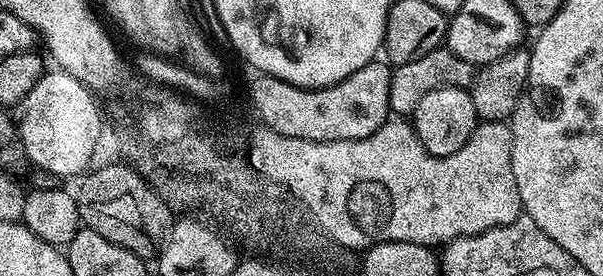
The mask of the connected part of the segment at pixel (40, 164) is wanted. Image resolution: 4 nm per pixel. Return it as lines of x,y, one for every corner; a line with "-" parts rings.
51,69
43,74
37,85
33,85
31,92
23,98
23,112
17,115
19,136
25,145
28,160
38,170
60,177
78,177
92,166
95,146
101,143
101,107
99,103
95,104
91,91
92,88
77,81
77,77

